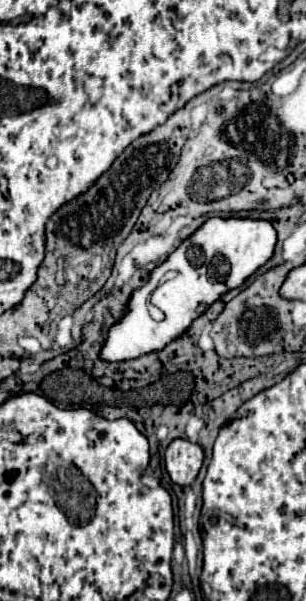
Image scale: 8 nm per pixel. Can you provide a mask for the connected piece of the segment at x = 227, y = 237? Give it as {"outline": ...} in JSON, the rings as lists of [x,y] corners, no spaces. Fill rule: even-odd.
{"outline":[[[210,217],[206,219],[188,239],[176,247],[164,263],[160,263],[148,277],[148,281],[132,291],[124,315],[108,329],[104,345],[100,349],[100,359],[104,361],[126,361],[136,359],[146,353],[164,349],[172,339],[180,337],[188,325],[202,315],[210,303],[220,299],[226,291],[240,287],[246,277],[250,277],[260,265],[264,265],[276,245],[276,231],[270,221],[250,219],[250,217]],[[176,271],[176,277],[156,287],[150,295],[150,283],[162,279],[164,273]],[[148,303],[154,303],[164,311],[162,321],[150,319]]]}

